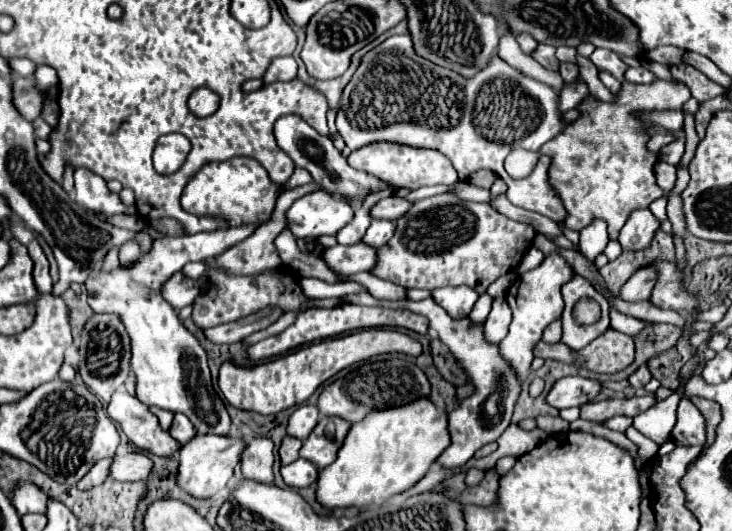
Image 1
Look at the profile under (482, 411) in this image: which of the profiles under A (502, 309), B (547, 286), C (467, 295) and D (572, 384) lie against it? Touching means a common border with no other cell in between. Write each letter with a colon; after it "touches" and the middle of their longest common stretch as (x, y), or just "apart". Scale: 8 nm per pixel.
A: touches (486, 336)
B: touches (510, 363)
C: touches (445, 310)
D: apart

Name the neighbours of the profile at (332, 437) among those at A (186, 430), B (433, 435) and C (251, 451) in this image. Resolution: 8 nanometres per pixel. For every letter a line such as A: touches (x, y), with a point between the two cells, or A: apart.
A: apart
B: touches (337, 450)
C: apart

